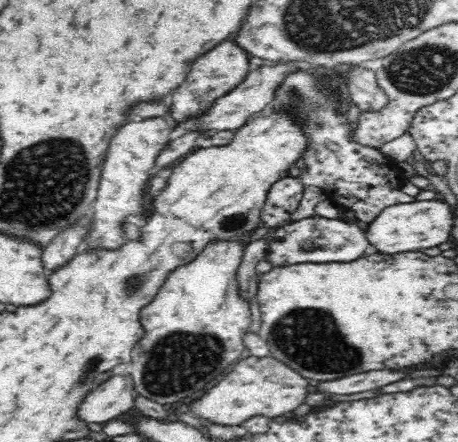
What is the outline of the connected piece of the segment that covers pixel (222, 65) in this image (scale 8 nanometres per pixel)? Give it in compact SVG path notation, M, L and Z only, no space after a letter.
M234 37L221 41L217 47L213 47L209 53L201 55L197 63L192 63L191 71L171 95L169 113L179 123L187 116L194 116L213 105L215 99L219 99L228 91L231 91L238 83L247 77L249 68L249 52L235 42Z

